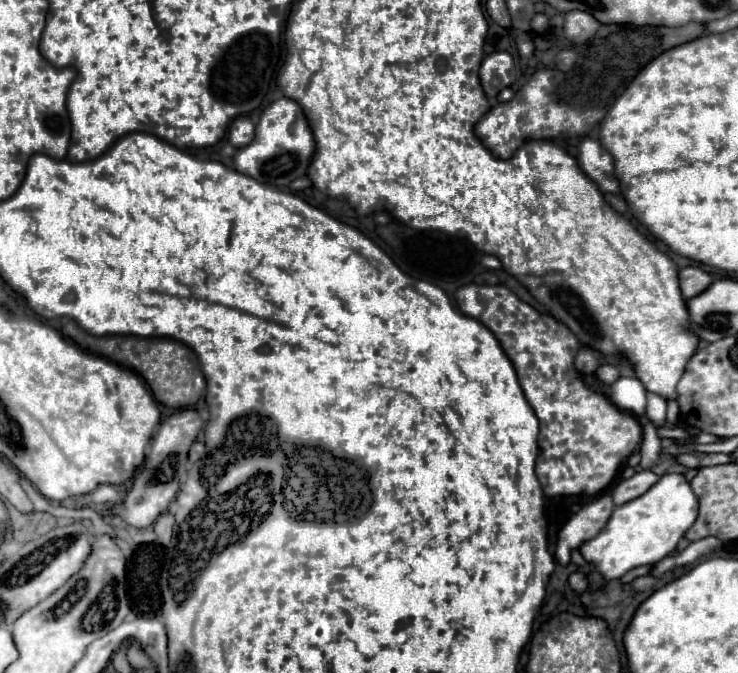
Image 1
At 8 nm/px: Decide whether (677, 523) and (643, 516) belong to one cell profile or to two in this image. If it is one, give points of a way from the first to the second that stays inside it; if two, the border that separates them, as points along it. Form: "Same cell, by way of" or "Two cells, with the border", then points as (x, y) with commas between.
Same cell, by way of (652, 521)

